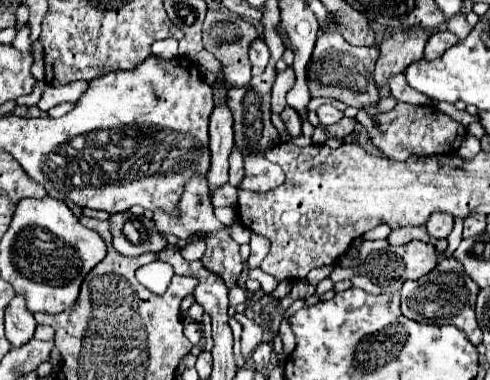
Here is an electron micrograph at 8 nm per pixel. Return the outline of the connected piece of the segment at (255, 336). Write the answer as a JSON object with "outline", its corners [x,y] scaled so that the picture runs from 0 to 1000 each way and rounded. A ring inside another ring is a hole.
{"outline":[[[482,826],[478,837],[498,858],[490,900],[494,900],[494,937],[498,937],[498,947],[506,947],[514,937],[514,926],[522,921],[522,911],[535,900],[539,863],[531,853],[522,853],[518,842],[506,842],[498,826]]]}

